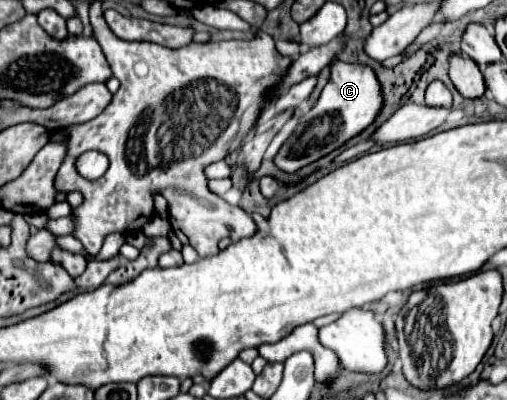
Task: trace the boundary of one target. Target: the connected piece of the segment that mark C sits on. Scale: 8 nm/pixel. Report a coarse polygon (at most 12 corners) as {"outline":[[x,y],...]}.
{"outline":[[331,60],[317,104],[275,156],[285,172],[339,148],[383,104],[369,66]]}

